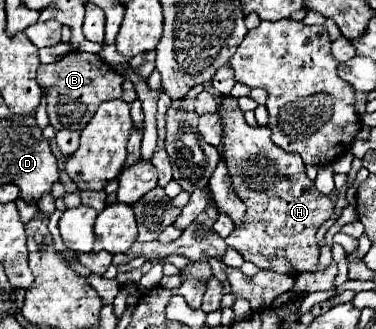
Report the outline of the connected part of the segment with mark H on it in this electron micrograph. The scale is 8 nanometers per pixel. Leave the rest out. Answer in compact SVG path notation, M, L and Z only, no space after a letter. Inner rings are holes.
M235 98L221 102L219 116L225 126L221 156L229 166L235 192L247 206L243 222L225 238L227 246L239 250L247 262L257 264L261 270L291 276L311 272L319 258L315 232L333 214L331 198L325 194L317 198L317 188L313 180L307 178L299 154L279 150L279 146L271 142L271 130L267 126L247 126Z

